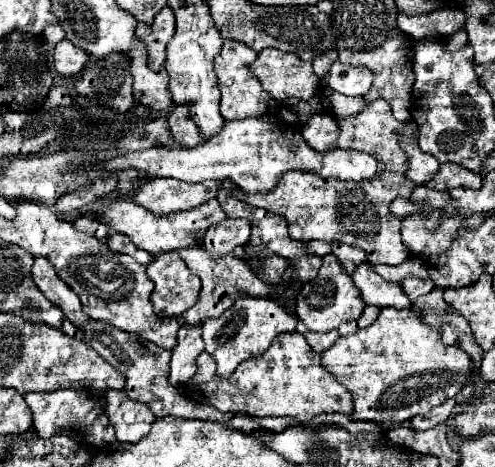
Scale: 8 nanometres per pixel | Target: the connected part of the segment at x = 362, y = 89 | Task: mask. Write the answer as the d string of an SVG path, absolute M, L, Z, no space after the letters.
M335 62L329 68L327 86L343 96L365 96L373 82L373 74L363 66L347 66Z

